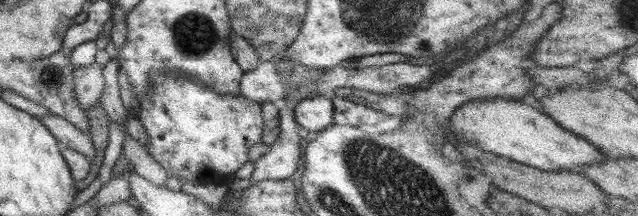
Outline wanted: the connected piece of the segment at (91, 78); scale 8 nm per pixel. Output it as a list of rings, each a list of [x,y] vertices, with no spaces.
[[[93,61],[87,66],[74,68],[74,95],[84,111],[95,106],[104,89],[104,67]]]

